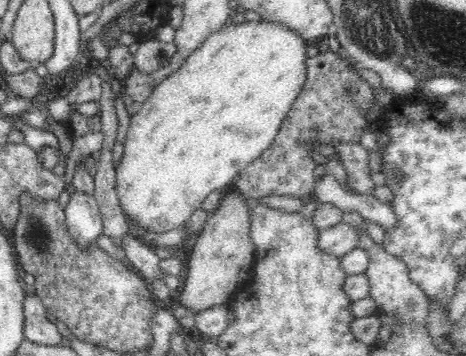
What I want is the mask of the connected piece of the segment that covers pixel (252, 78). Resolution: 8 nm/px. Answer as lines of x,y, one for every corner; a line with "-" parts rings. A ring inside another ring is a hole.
258,20
256,23
232,23
232,25
224,25
219,30
212,32
192,53
184,56
185,60
179,68
176,68
168,77
160,80
144,100
138,113
131,116
129,128
127,130
124,155
120,163
118,163
116,173
116,193
120,198
120,206
124,215
128,214
128,218
140,228
140,234
146,230
154,230
154,232
167,232
170,228
175,228
180,224
187,225
187,219
190,219
192,212
202,205
203,199
212,190
221,190
232,184
232,180
236,177
240,170
254,161
272,144
272,140
276,137
284,117
290,111
296,97
300,95
304,81
306,81
306,43
304,37
296,29
290,29
286,24
280,21

